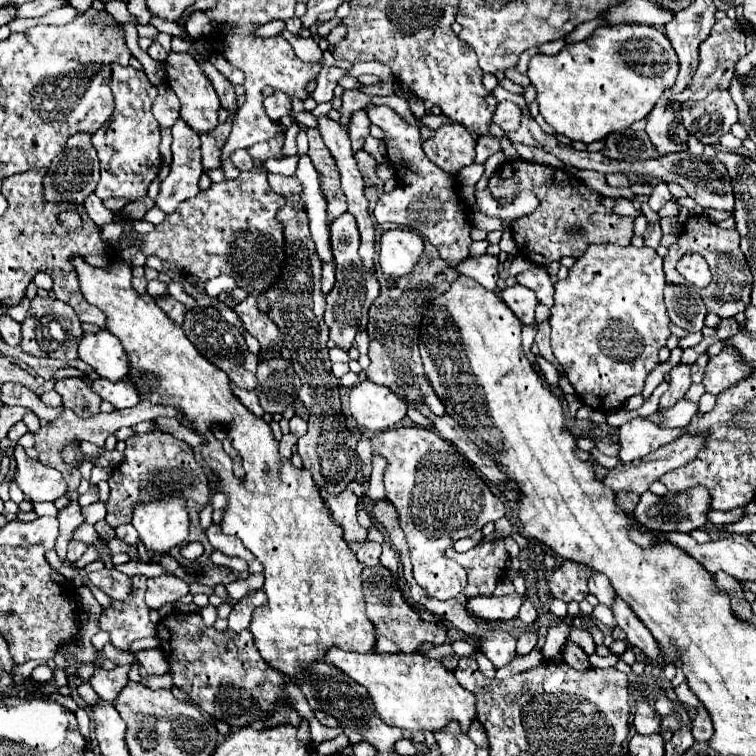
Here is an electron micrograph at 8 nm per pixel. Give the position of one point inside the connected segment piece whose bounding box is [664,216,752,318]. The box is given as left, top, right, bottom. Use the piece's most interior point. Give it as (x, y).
(729, 293)

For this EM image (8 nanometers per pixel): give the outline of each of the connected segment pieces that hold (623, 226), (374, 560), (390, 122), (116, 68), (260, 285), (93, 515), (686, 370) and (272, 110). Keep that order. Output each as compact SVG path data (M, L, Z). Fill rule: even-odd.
M508 160L504 162L498 172L492 174L488 182L488 190L496 200L502 200L502 194L514 194L520 188L534 190L540 198L540 208L524 218L518 218L512 224L512 236L518 244L518 252L524 254L530 262L538 266L548 266L562 256L580 258L588 244L616 244L628 246L634 232L634 222L628 218L616 216L602 204L602 194L594 192L586 184L582 184L574 174L568 170L524 162L524 160ZM572 226L580 226L586 230L584 236L570 236L566 230Z
M364 540L364 542L350 542L350 548L354 550L356 558L364 564L364 566L376 566L380 560L380 552L382 546L378 542L372 540Z
M368 104L366 114L372 124L378 124L384 130L384 142L388 150L388 160L396 170L398 186L396 190L382 194L374 216L378 224L394 222L398 226L408 226L416 230L420 236L428 238L436 250L440 252L440 258L446 258L452 266L460 264L464 258L468 258L468 248L472 244L470 240L470 216L468 206L458 196L458 180L452 174L446 174L438 166L434 166L422 152L420 146L420 132L416 126L406 124L392 108Z
M112 64L112 82L114 94L114 114L110 120L92 136L92 144L98 150L100 158L100 180L96 186L96 196L106 198L126 198L136 202L144 198L150 182L160 172L160 126L152 116L152 104L158 96L156 86L148 80L144 70L134 70L132 66Z
M256 166L256 172L242 172L236 180L216 182L198 196L184 200L150 234L130 238L132 228L126 224L120 246L136 246L144 256L170 260L184 274L198 276L204 282L220 274L230 274L240 288L258 298L260 310L266 312L268 304L260 294L278 280L284 264L284 236L276 220L276 212L284 202L282 196L272 192L264 168Z
M96 502L96 504L84 506L84 508L82 508L82 516L84 516L84 520L90 522L90 524L96 524L96 522L104 520L104 516L106 516L106 506L104 506L104 502Z
M678 362L678 364L670 370L670 378L672 378L672 380L670 380L670 388L668 388L668 392L660 398L660 408L676 404L676 402L686 394L686 390L688 390L690 384L692 384L690 364Z
M274 92L270 96L264 96L264 110L266 110L268 118L280 120L282 116L290 114L292 102L290 102L290 98L284 92Z

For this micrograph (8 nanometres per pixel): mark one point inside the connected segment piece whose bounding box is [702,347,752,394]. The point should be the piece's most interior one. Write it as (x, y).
(726, 368)

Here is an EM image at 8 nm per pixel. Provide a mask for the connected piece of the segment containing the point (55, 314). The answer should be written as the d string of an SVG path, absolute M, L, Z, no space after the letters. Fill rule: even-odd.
M36 296L30 302L30 308L26 312L26 318L22 322L22 344L20 348L26 354L38 356L38 358L58 358L58 360L74 360L78 358L76 346L82 338L82 326L78 322L78 316L74 310L56 300L56 298L40 298Z

